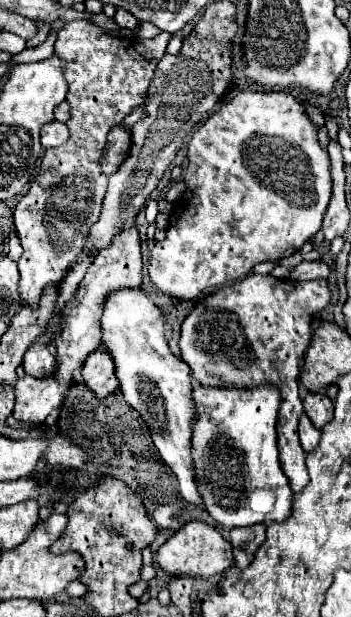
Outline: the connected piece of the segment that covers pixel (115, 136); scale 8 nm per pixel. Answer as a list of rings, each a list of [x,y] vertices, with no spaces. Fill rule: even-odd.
[[[115,126],[107,136],[107,146],[101,154],[99,166],[109,176],[117,166],[125,160],[125,154],[129,150],[129,132],[123,126]]]

